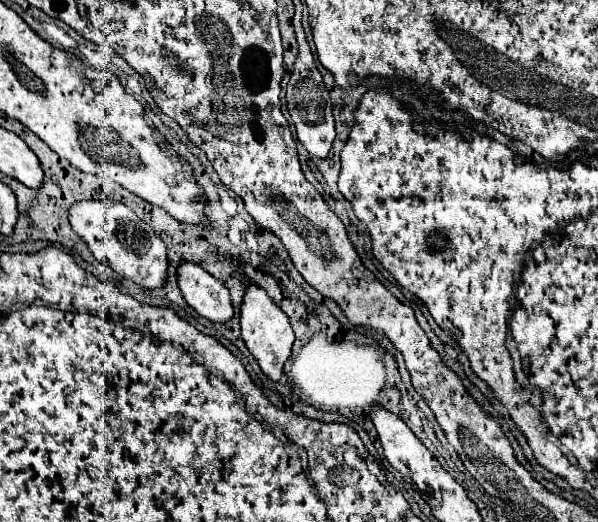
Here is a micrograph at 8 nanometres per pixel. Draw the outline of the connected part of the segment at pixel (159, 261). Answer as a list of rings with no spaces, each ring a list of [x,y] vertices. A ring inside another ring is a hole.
[[[80,201],[70,209],[72,229],[88,243],[96,259],[110,261],[112,269],[126,279],[132,279],[140,287],[158,289],[166,283],[170,259],[166,255],[164,241],[154,229],[144,223],[134,211],[116,201]]]

